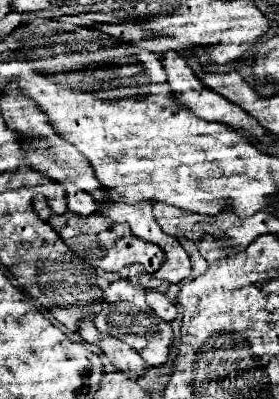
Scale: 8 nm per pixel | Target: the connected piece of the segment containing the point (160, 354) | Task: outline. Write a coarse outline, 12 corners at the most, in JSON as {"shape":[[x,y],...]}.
{"shape":[[129,280],[103,290],[93,316],[149,366],[165,364],[173,332]]}

